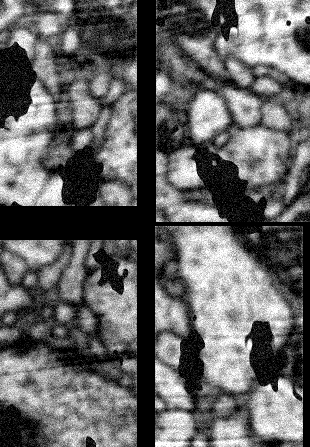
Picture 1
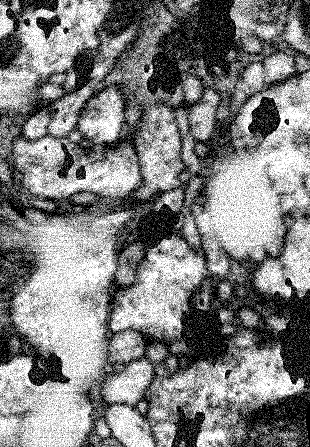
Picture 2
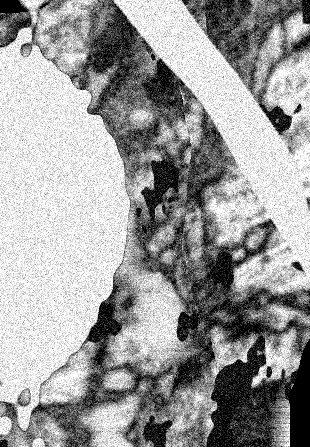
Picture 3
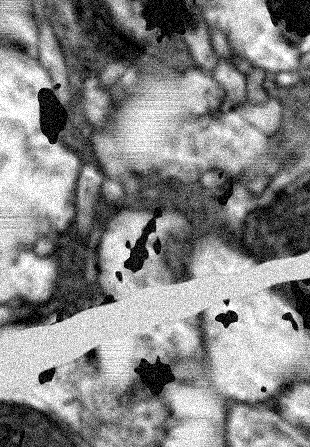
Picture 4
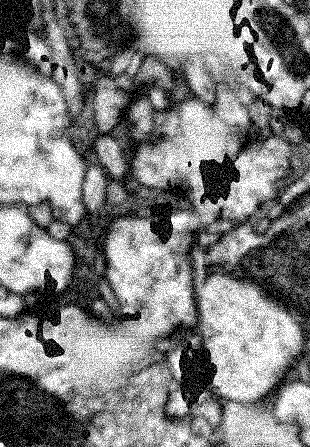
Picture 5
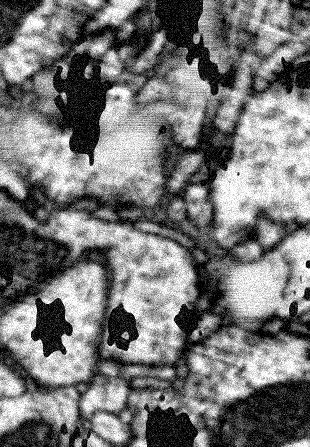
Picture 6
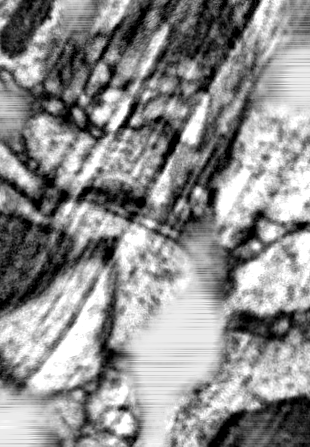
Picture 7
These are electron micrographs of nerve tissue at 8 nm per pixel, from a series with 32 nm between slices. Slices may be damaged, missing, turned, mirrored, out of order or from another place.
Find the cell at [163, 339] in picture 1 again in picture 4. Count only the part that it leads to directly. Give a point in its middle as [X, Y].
[184, 370]

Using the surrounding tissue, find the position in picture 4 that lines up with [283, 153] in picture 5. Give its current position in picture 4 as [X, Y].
[276, 110]

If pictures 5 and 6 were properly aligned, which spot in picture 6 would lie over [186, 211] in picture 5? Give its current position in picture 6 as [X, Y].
[117, 224]

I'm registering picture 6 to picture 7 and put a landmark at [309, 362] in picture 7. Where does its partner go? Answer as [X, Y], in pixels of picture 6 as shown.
[298, 354]

